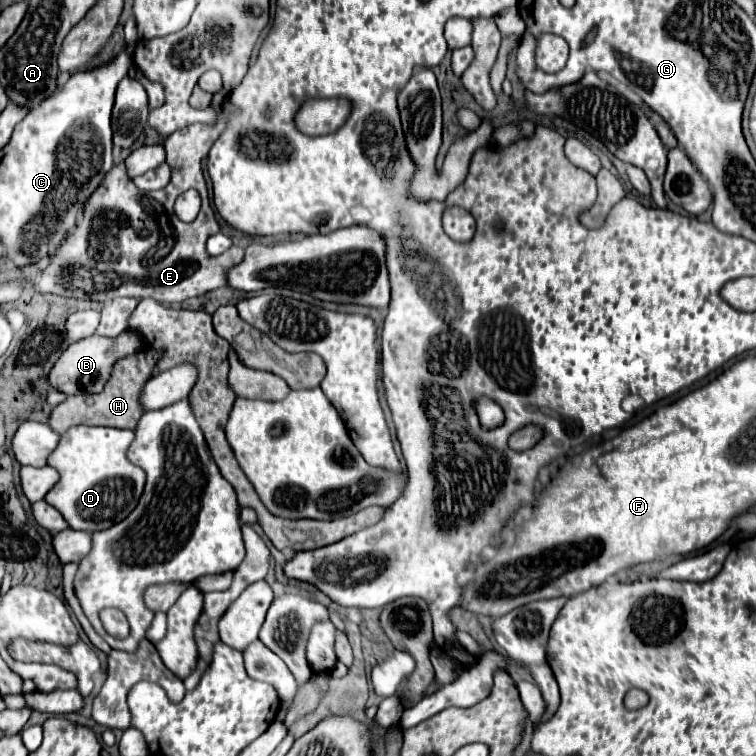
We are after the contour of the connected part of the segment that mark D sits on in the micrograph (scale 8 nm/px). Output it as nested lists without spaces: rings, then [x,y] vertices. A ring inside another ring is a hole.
[[[71,427],[59,437],[55,451],[47,457],[47,465],[55,467],[59,481],[49,491],[45,501],[53,505],[71,529],[103,531],[125,519],[137,505],[145,475],[139,467],[129,463],[125,451],[133,439],[131,429],[115,427]]]

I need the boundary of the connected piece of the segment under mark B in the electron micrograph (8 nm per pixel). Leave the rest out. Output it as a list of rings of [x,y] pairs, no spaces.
[[[125,331],[117,339],[107,339],[107,337],[101,337],[101,335],[91,335],[91,337],[79,339],[75,343],[71,343],[61,353],[61,357],[55,361],[53,369],[49,371],[49,385],[53,389],[65,393],[65,395],[99,393],[103,389],[103,385],[107,383],[107,379],[109,379],[109,373],[111,373],[111,367],[113,367],[115,359],[131,355],[139,349],[143,349],[143,341],[133,331]]]

